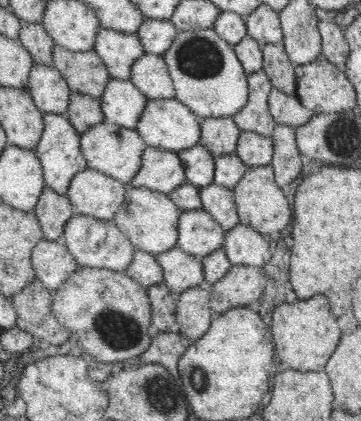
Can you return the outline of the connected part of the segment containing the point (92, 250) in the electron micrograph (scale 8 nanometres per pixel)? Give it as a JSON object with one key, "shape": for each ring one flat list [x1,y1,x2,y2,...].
{"shape":[[74,215,67,220,63,228,62,243,79,266,89,268,106,268,114,271,127,271,127,266,133,260,135,250,133,243,123,234,119,227,111,221,99,220,87,215]]}

